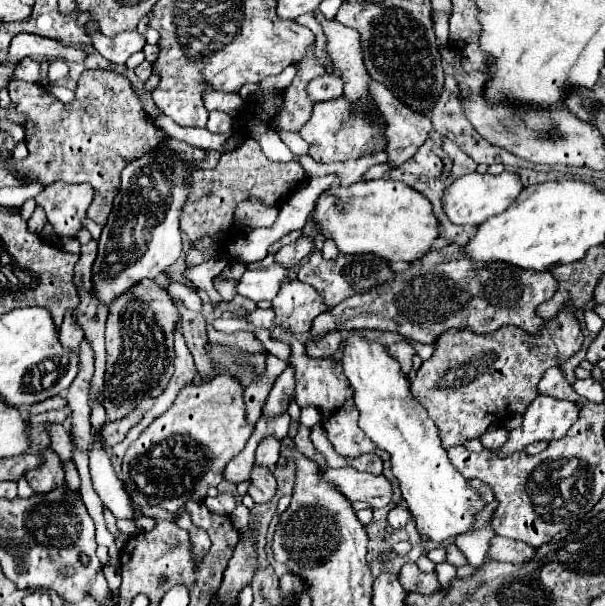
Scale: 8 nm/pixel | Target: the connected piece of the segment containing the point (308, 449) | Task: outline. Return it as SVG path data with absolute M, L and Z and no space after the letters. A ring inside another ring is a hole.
M300 425L297 435L292 440L296 448L298 448L298 452L302 452L302 454L308 456L308 458L316 460L323 468L326 465L325 457L314 447L310 439L310 433L310 428Z

